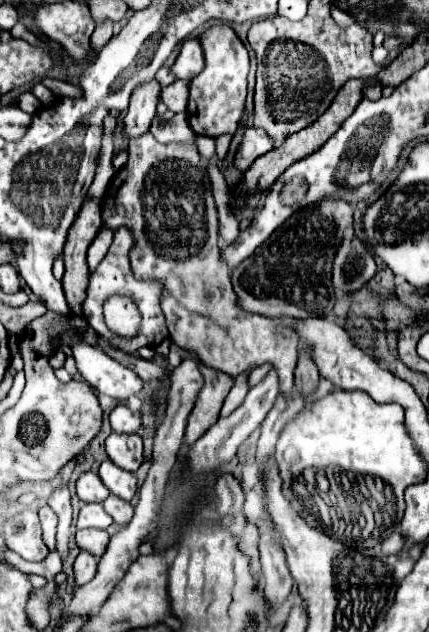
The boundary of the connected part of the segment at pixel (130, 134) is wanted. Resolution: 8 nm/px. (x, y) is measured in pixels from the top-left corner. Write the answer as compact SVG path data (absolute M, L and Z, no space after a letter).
M156 78L146 84L140 84L132 92L128 114L124 118L126 138L138 138L148 130L152 118L156 116L156 106L160 102L160 94L162 94L162 86Z

